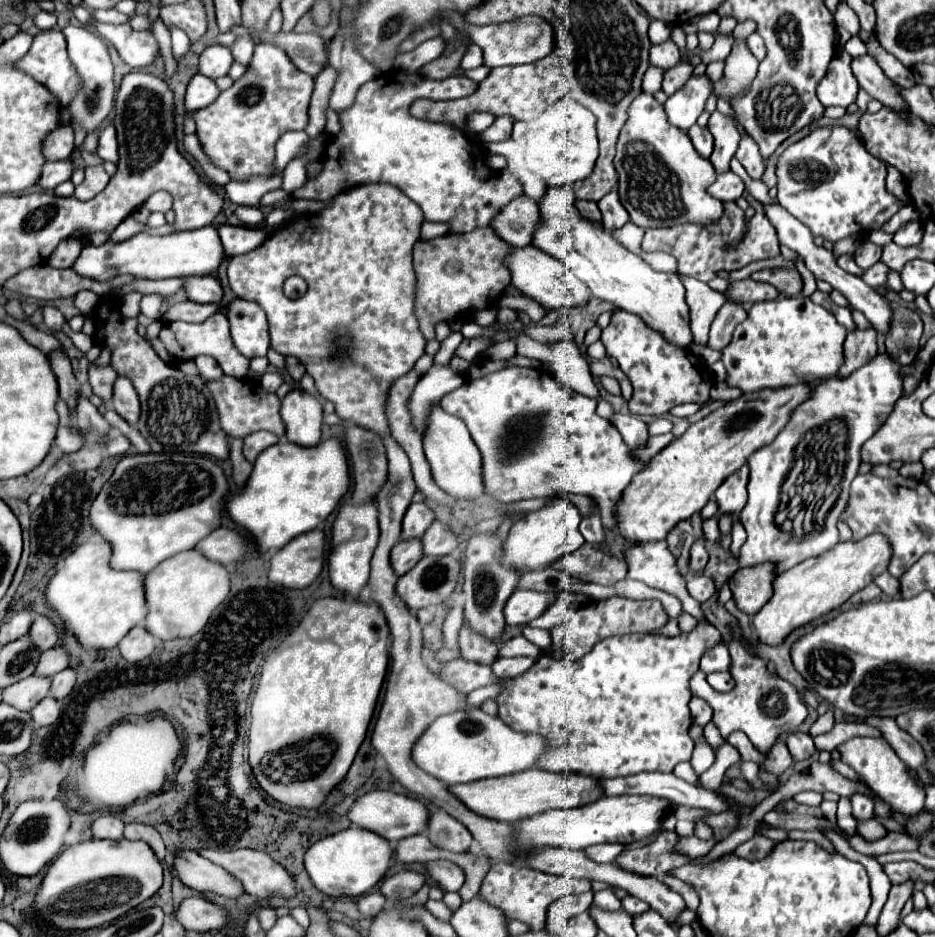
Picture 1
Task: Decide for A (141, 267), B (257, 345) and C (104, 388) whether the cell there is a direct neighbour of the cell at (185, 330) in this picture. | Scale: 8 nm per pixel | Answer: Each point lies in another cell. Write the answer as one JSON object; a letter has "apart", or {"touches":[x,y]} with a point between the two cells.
{"A":"apart","B":{"touches":[232,340]},"C":"apart"}

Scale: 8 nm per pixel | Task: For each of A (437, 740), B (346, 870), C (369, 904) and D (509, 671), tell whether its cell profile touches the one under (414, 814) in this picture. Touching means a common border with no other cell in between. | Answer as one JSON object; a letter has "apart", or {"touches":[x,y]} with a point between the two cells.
{"A":"apart","B":{"touches":[373,831]},"C":"apart","D":"apart"}

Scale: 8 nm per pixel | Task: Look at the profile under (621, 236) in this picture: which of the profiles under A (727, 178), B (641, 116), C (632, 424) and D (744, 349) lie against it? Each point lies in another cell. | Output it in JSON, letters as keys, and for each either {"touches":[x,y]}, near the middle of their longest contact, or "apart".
{"A":"apart","B":{"touches":[636,225]},"C":"apart","D":"apart"}

